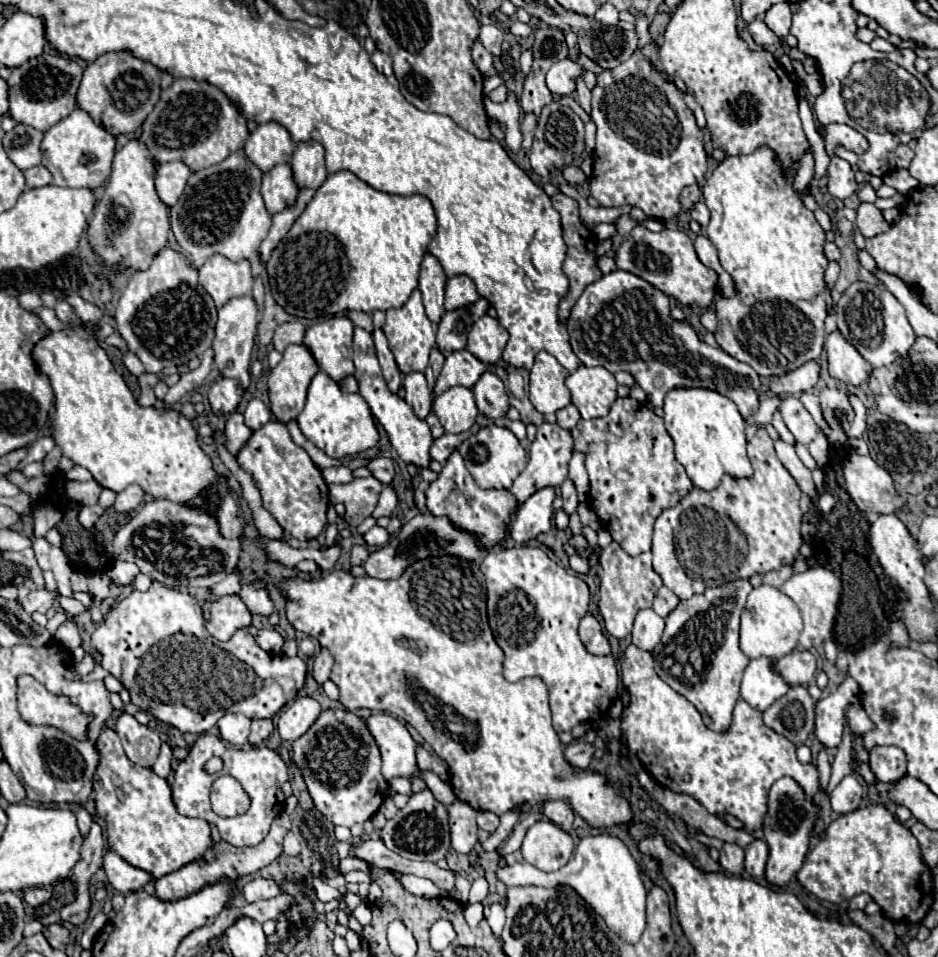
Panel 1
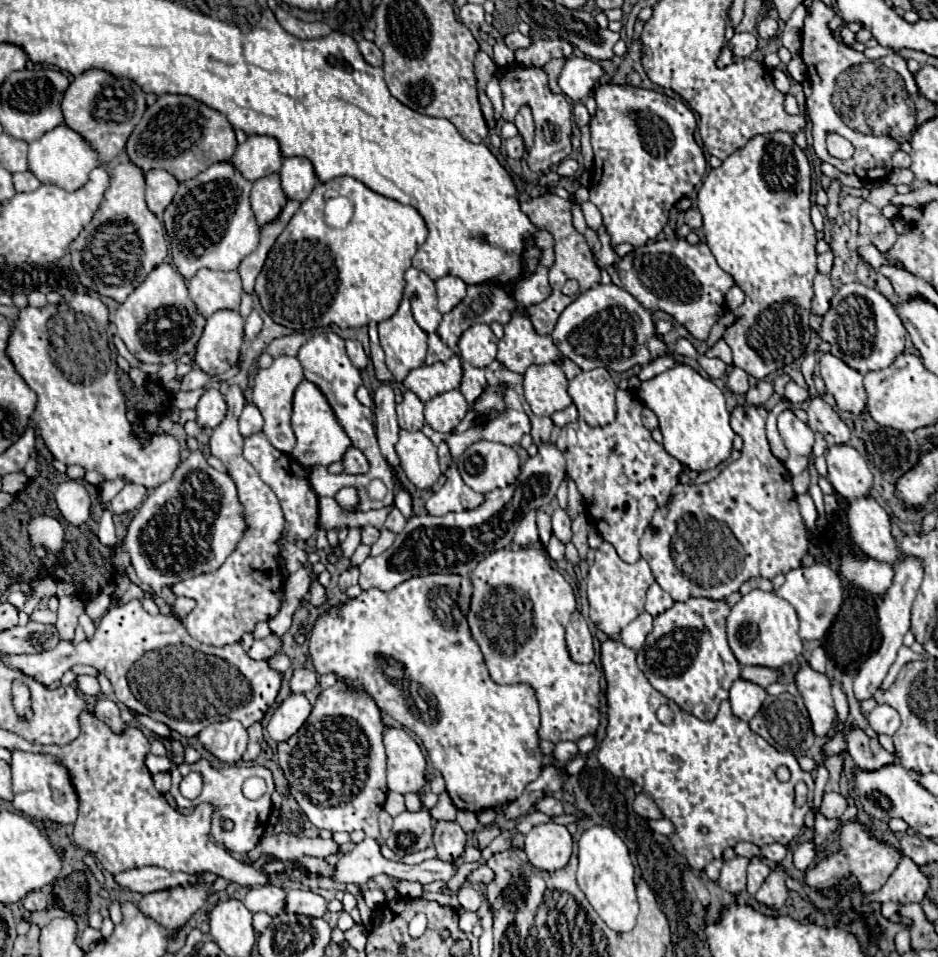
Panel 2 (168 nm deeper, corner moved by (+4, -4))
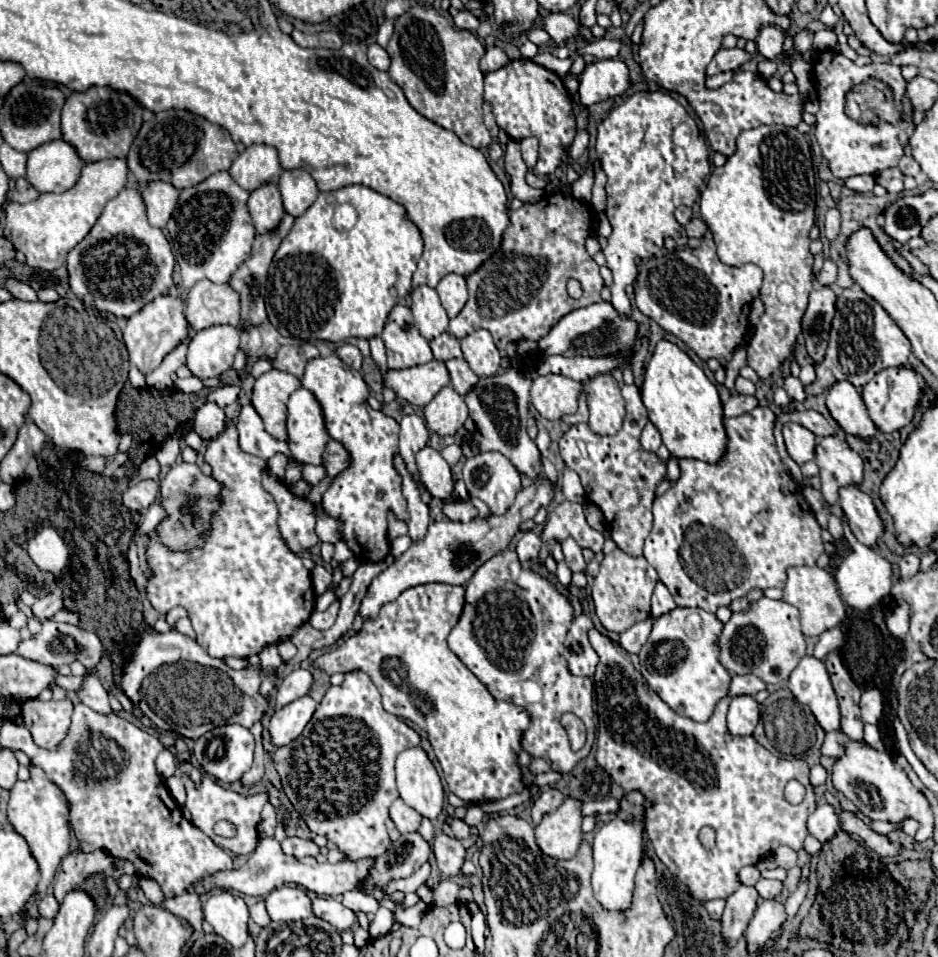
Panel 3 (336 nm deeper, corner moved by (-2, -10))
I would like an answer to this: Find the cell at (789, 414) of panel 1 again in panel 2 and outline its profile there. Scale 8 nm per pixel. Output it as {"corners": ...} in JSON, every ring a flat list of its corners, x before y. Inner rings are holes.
{"corners":[[788,409,778,415,778,431,790,453,788,461,784,463,786,469,790,471,790,475,802,473,808,467,808,457,814,445,814,433]]}

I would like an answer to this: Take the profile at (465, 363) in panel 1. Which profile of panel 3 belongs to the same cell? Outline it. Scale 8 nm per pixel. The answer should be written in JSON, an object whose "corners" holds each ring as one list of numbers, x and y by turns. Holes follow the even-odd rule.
{"corners":[[430,361,428,365,418,365,412,369,388,371,384,385,394,389,400,399,406,399,416,407,426,407,442,387,450,385,450,381,444,363]]}

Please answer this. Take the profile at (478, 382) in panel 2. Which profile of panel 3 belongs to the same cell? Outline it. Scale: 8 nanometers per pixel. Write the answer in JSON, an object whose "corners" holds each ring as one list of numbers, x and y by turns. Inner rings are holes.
{"corners":[[450,359,446,361,446,367,448,367,448,373,452,377,452,387,464,397,468,391,472,391,472,385,476,385,478,377,476,373,472,373,470,365,464,361,464,359]]}

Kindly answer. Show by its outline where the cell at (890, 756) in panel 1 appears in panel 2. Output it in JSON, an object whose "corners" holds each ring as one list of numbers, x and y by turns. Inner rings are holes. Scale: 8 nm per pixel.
{"corners":[[850,727,846,733,848,737,848,753,852,755,854,763,866,771,874,771,878,767,884,767,886,763,894,763,896,759,880,745,878,737,868,737,862,729]]}

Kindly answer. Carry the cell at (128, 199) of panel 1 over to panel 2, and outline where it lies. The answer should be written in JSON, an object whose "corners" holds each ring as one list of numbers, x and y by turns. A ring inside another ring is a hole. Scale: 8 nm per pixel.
{"corners":[[120,163,110,173,110,187,104,193,94,219,72,241,68,253,72,257,72,267,86,289,124,303,146,275,168,255,164,235,164,223,144,201,142,169,134,167,134,163]]}

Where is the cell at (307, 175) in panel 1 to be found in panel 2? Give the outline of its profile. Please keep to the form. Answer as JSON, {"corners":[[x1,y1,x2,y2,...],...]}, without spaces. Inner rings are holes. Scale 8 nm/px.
{"corners":[[288,157,280,169,280,183,288,199,302,203,310,197,318,179,312,163,306,157]]}

